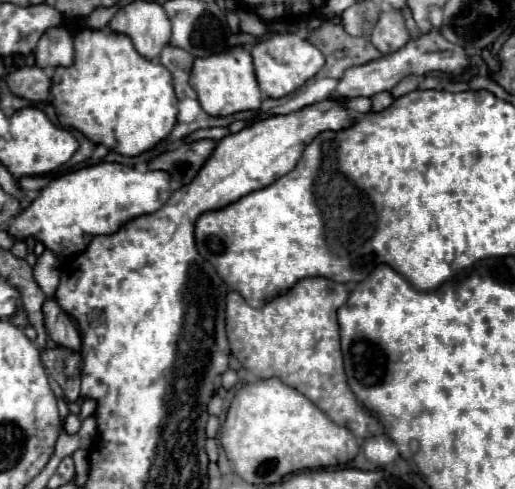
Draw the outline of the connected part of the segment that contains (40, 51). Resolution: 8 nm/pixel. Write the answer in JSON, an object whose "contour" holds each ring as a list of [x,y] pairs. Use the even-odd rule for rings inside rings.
{"contour":[[[59,26],[59,28],[49,28],[37,48],[35,48],[35,58],[39,68],[47,66],[71,66],[73,64],[73,32],[69,26]]]}

